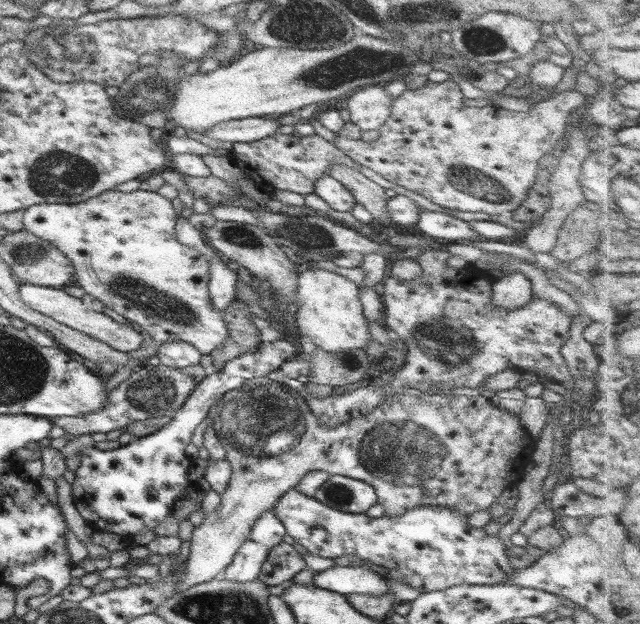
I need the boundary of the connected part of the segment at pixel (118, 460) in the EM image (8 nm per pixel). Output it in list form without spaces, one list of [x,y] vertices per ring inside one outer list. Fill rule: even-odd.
[[[285,337],[271,343],[259,342],[256,350],[242,353],[223,364],[220,370],[201,379],[169,423],[155,433],[136,438],[111,451],[98,451],[91,446],[81,448],[77,453],[81,457],[80,464],[70,485],[71,500],[79,516],[97,532],[120,535],[126,542],[140,531],[153,532],[159,522],[171,515],[175,501],[184,499],[183,493],[194,487],[187,478],[192,460],[184,455],[184,448],[190,443],[195,427],[209,414],[215,400],[227,391],[241,388],[249,379],[269,376],[283,362],[294,359],[295,352],[295,345]]]

